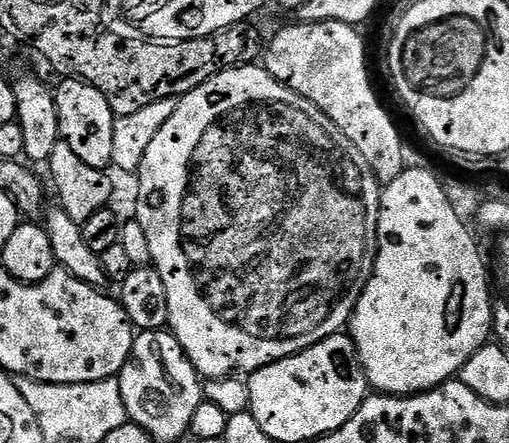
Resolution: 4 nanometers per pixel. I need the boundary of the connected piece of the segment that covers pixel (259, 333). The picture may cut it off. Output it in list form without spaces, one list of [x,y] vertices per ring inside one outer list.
[[[249,65],[246,67],[231,67],[225,71],[220,71],[214,77],[210,77],[210,81],[206,81],[202,85],[198,85],[198,89],[194,89],[190,93],[179,96],[177,108],[170,119],[162,125],[161,129],[150,143],[150,147],[146,149],[145,156],[141,159],[141,165],[138,170],[138,178],[140,177],[140,188],[136,191],[136,215],[135,222],[142,225],[146,237],[150,241],[150,257],[152,258],[151,266],[155,267],[161,274],[162,282],[166,285],[167,304],[169,306],[169,319],[167,326],[173,335],[182,345],[182,349],[188,354],[188,359],[193,363],[197,372],[204,379],[225,379],[226,377],[247,377],[253,375],[258,369],[262,369],[266,365],[270,365],[279,359],[285,359],[291,355],[296,355],[299,351],[304,351],[310,345],[321,343],[326,337],[341,334],[349,326],[354,309],[358,305],[358,297],[362,297],[362,289],[366,289],[368,279],[372,275],[372,266],[376,264],[376,251],[320,251],[320,114],[322,109],[318,109],[318,105],[314,105],[310,101],[306,101],[306,97],[302,97],[298,93],[294,93],[288,87],[275,79],[271,73],[263,66]]]

